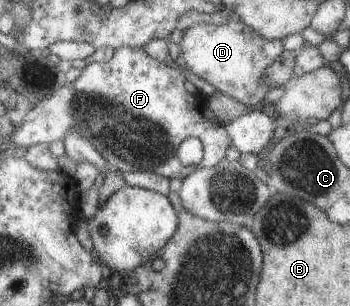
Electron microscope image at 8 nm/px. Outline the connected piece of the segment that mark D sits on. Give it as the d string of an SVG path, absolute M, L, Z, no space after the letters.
M231 19L223 26L193 24L184 30L179 46L187 69L250 109L259 108L272 90L264 80L264 70L285 52L282 40L265 40L237 19Z

